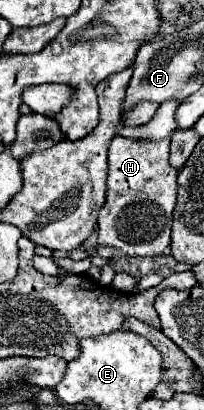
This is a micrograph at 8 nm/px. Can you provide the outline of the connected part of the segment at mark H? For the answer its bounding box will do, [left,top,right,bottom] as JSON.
[98,135,176,255]

